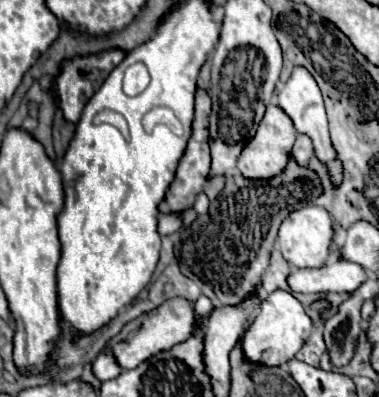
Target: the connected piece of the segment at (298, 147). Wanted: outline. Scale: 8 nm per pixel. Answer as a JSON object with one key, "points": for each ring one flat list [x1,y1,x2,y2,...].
{"points":[[296,136,296,142,292,146,292,158,300,164,300,166,306,166,308,160,312,158,312,142,308,140,308,136]]}

